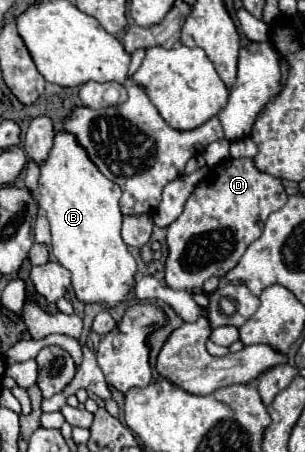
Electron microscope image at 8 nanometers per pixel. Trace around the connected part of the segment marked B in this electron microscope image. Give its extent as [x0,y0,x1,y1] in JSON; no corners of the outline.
[38,132,136,308]

